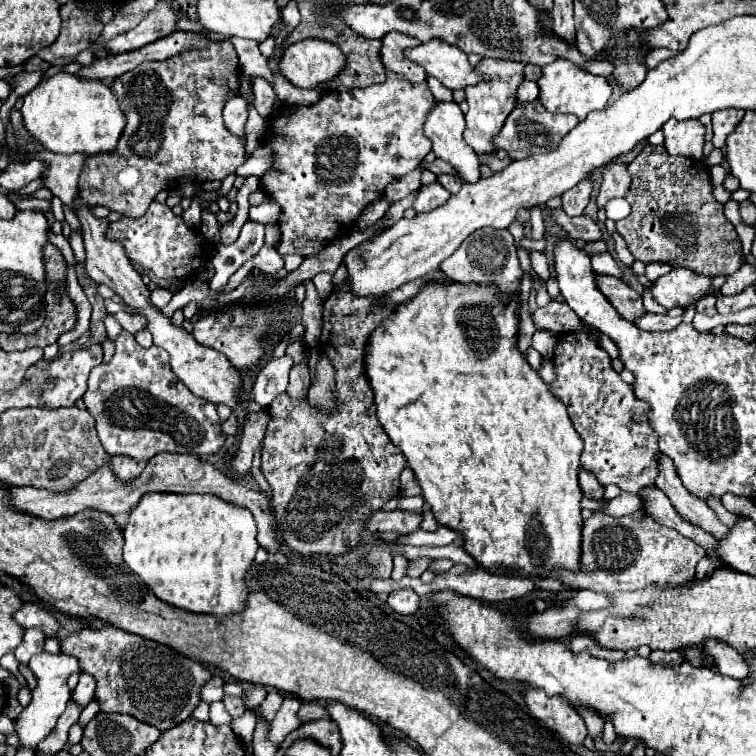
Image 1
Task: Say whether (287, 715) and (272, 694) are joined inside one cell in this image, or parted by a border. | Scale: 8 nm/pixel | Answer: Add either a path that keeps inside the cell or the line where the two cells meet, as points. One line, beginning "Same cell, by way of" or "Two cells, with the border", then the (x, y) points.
Two cells, with the border (271, 722), (275, 718), (277, 711), (279, 711), (279, 709), (281, 708), (284, 695)

